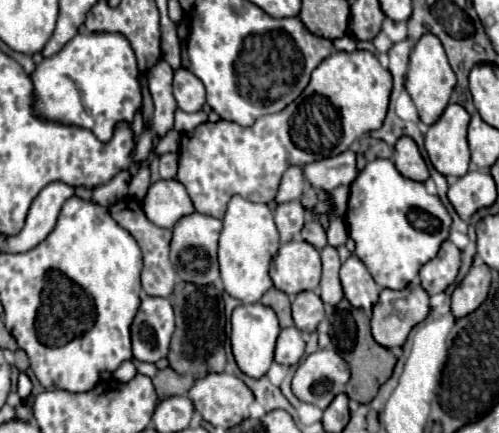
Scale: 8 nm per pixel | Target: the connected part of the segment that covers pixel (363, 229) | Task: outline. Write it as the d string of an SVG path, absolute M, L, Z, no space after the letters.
M377 158L365 166L363 172L353 180L349 204L345 212L345 222L349 228L349 236L355 240L355 256L367 266L369 274L381 288L403 290L411 280L417 278L423 264L427 264L439 250L441 242L449 236L451 218L437 196L427 194L421 182L403 178L391 160Z

